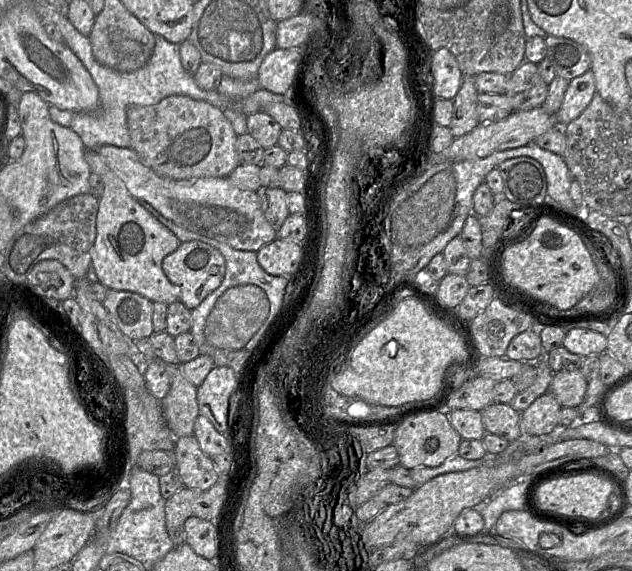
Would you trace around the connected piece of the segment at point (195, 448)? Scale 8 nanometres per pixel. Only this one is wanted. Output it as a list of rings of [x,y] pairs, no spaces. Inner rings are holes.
[[[194,435],[176,439],[174,468],[183,486],[191,489],[208,490],[221,480],[213,460],[202,452]]]

